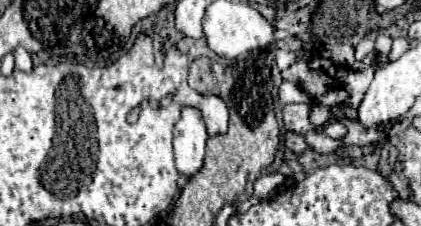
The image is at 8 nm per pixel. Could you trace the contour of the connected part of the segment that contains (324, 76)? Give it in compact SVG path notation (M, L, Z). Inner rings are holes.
M310 57L310 59L304 59L304 61L296 61L290 69L282 71L282 77L286 81L300 83L310 93L310 97L314 101L318 101L320 105L328 105L328 107L340 105L344 115L356 119L356 107L358 107L360 99L364 97L366 87L372 81L372 67L366 67L366 71L362 71L362 73L360 71L350 71L350 69L344 69L344 67L334 69L334 63L330 59Z

